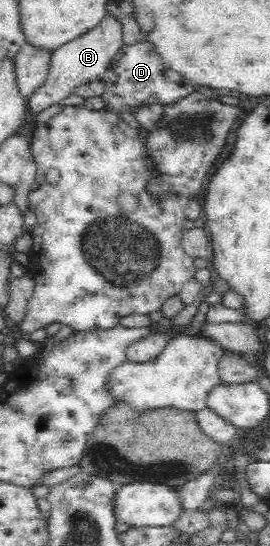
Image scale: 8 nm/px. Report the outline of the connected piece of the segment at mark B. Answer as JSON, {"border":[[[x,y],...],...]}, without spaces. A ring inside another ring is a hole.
{"border":[[[105,16],[97,27],[86,31],[77,39],[65,43],[61,48],[55,49],[50,58],[47,78],[41,87],[28,95],[26,107],[33,114],[39,115],[42,110],[59,104],[63,99],[72,95],[77,87],[99,80],[101,75],[107,72],[117,53],[121,51],[121,47],[124,45],[122,38],[121,22],[117,21],[115,16]]]}

